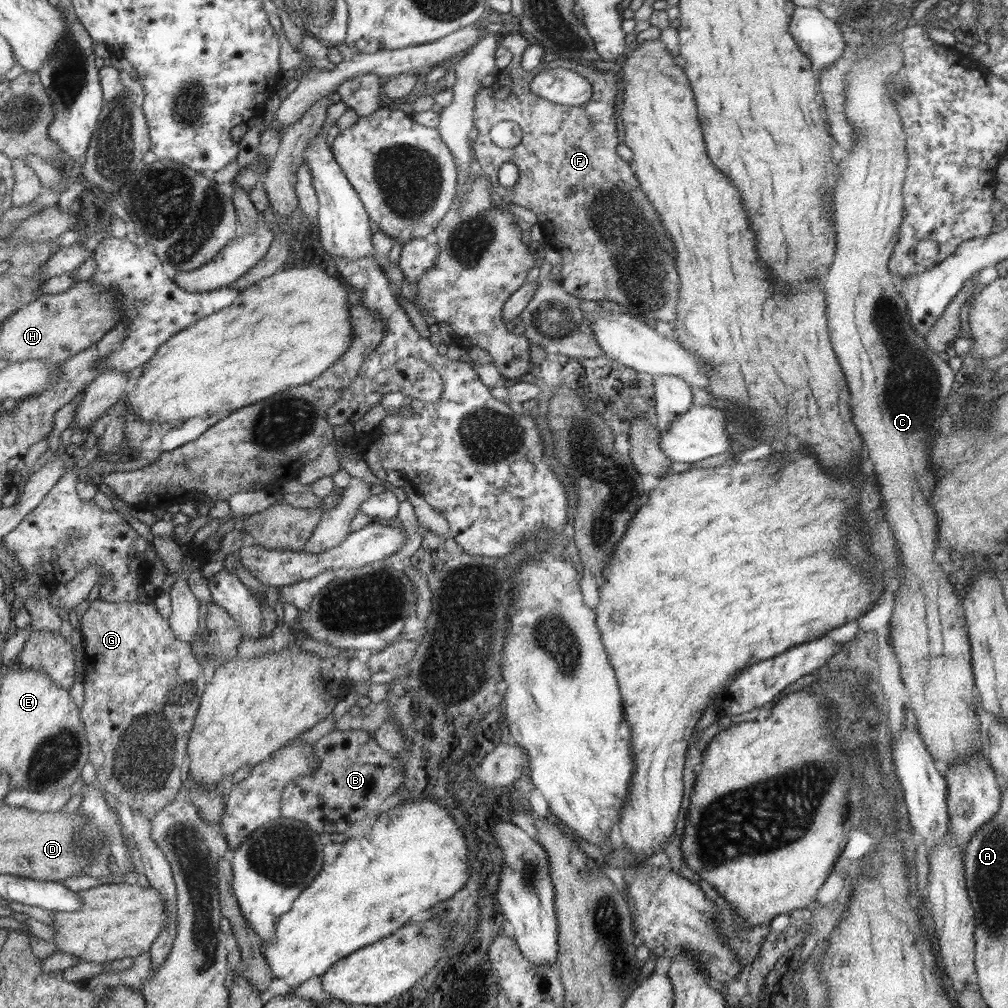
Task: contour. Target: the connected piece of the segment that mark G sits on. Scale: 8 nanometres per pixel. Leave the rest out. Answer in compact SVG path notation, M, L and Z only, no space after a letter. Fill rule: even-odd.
M96 599L90 604L89 609L80 618L80 629L83 640L85 659L83 660L83 685L84 685L84 705L82 706L83 724L86 726L86 735L89 740L89 758L96 775L98 786L106 792L116 802L128 804L131 810L139 810L146 818L151 818L169 804L175 804L175 798L182 788L182 764L186 758L187 744L193 730L192 724L196 710L203 699L202 692L206 686L206 676L202 672L202 666L198 663L198 658L192 654L192 644L188 641L179 640L175 630L170 626L158 626L162 624L162 618L158 616L158 608L153 603L148 602L115 602Z

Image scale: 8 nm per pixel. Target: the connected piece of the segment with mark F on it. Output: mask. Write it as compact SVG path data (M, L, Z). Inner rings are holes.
M504 32L499 44L512 54L512 60L506 68L496 73L494 85L482 87L475 96L474 120L477 139L474 140L474 158L476 164L488 176L492 192L500 195L504 201L531 210L538 219L538 226L544 232L543 243L561 254L562 266L559 283L565 292L584 300L612 300L626 306L629 312L643 318L652 325L661 320L673 324L676 318L676 305L680 296L680 278L676 268L676 251L669 232L662 228L662 221L640 189L629 162L617 154L620 144L618 124L616 124L616 96L620 92L618 82L621 79L613 71L600 72L588 66L580 66L580 74L592 85L593 95L588 102L580 106L566 106L540 98L530 90L533 74L548 67L539 64L531 72L520 65L524 51L529 46L528 39L520 34ZM508 86L510 94L503 99L495 97L495 90ZM502 121L516 122L522 129L523 137L514 148L502 149L490 140L489 129ZM504 163L512 163L518 168L518 182L512 188L504 188L498 180L498 169Z

